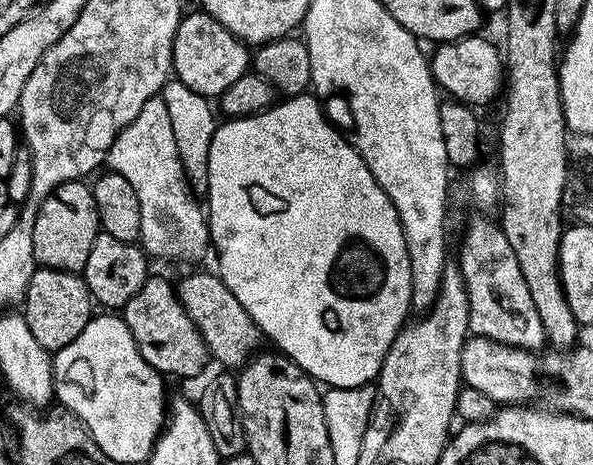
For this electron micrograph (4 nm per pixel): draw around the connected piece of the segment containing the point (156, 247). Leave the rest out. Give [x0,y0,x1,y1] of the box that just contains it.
[106,98,209,260]

